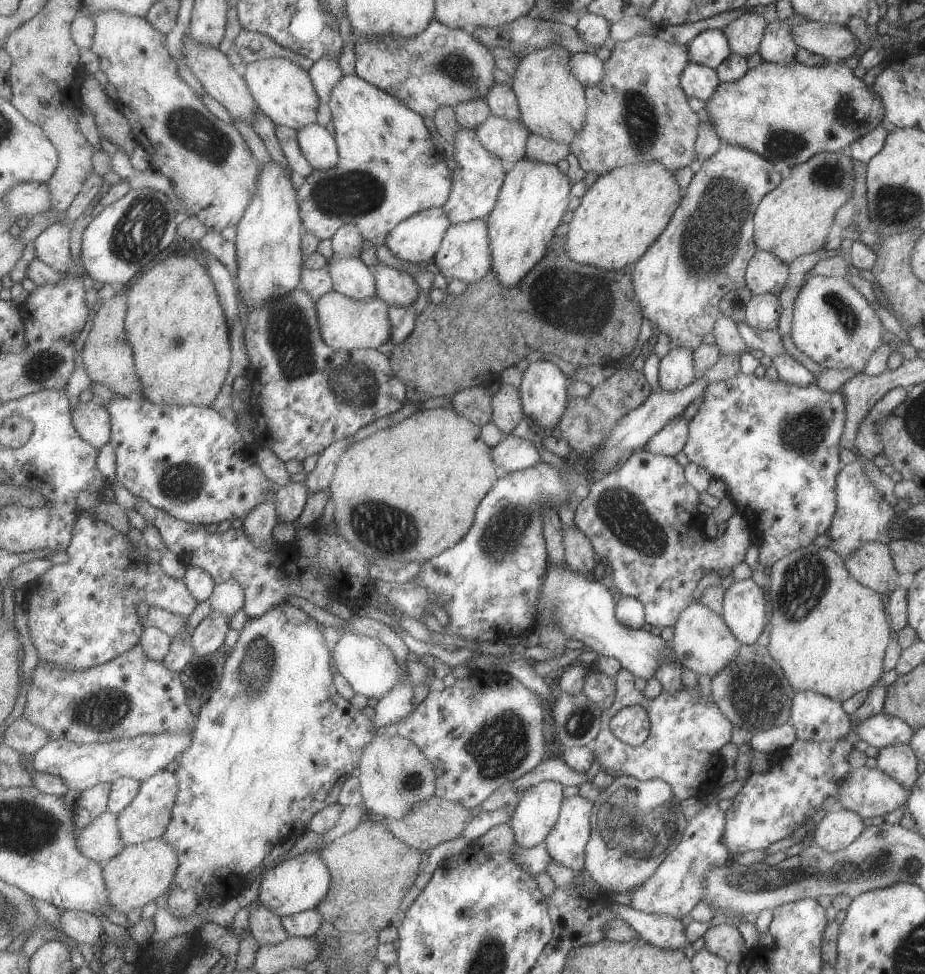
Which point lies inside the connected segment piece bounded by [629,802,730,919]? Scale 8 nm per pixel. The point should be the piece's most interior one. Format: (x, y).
(678, 884)

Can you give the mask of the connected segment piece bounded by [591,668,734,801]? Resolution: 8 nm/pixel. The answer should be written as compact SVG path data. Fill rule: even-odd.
M621 669L618 675L614 678L617 685L616 698L614 704L608 709L602 710L601 715L601 730L598 737L593 741L591 749L593 754L598 759L598 763L605 768L608 780L613 774L620 776L627 775L636 778L638 781L646 781L649 779L661 779L670 784L674 796L680 801L694 797L698 800L706 800L707 797L719 787L719 777L722 772L723 760L720 756L722 747L731 742L733 733L733 725L730 720L719 710L719 707L708 700L698 686L696 688L683 687L679 691L662 692L661 696L654 699L648 699L643 692L635 686L635 677L628 670ZM633 705L642 706L648 714L651 728L646 742L641 746L632 747L624 742L621 742L617 737L614 737L610 730L609 723L615 715L623 707Z

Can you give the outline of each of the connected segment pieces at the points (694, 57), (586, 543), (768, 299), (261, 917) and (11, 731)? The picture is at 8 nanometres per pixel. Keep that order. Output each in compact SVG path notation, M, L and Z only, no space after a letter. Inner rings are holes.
M709 29L695 37L687 45L691 63L716 69L732 53L729 41L722 29Z
M576 524L565 530L565 546L567 549L567 562L579 573L593 576L594 566L599 560L593 544Z
M761 293L754 295L746 304L745 322L754 329L769 331L779 324L781 307L776 295Z
M256 901L251 906L249 920L253 934L261 946L275 946L292 937L283 924L283 918L267 908L262 902Z
M25 715L9 722L2 744L8 744L22 755L35 756L54 738L42 726L33 724Z

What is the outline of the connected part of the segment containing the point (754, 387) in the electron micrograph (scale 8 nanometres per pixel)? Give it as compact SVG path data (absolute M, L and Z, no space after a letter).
M740 372L736 377L729 380L710 382L703 397L704 400L698 413L689 422L689 436L684 448L684 454L688 457L689 463L700 466L712 478L721 479L728 485L728 496L733 500L739 512L752 524L752 532L759 535L758 565L762 571L768 571L784 556L789 556L798 548L812 545L816 537L826 535L829 532L837 510L836 486L838 474L843 465L840 461L840 442L846 425L847 403L844 394L840 390L834 393L822 391L816 383L802 387L785 381L772 381L767 377L758 378L754 373L746 375Z

